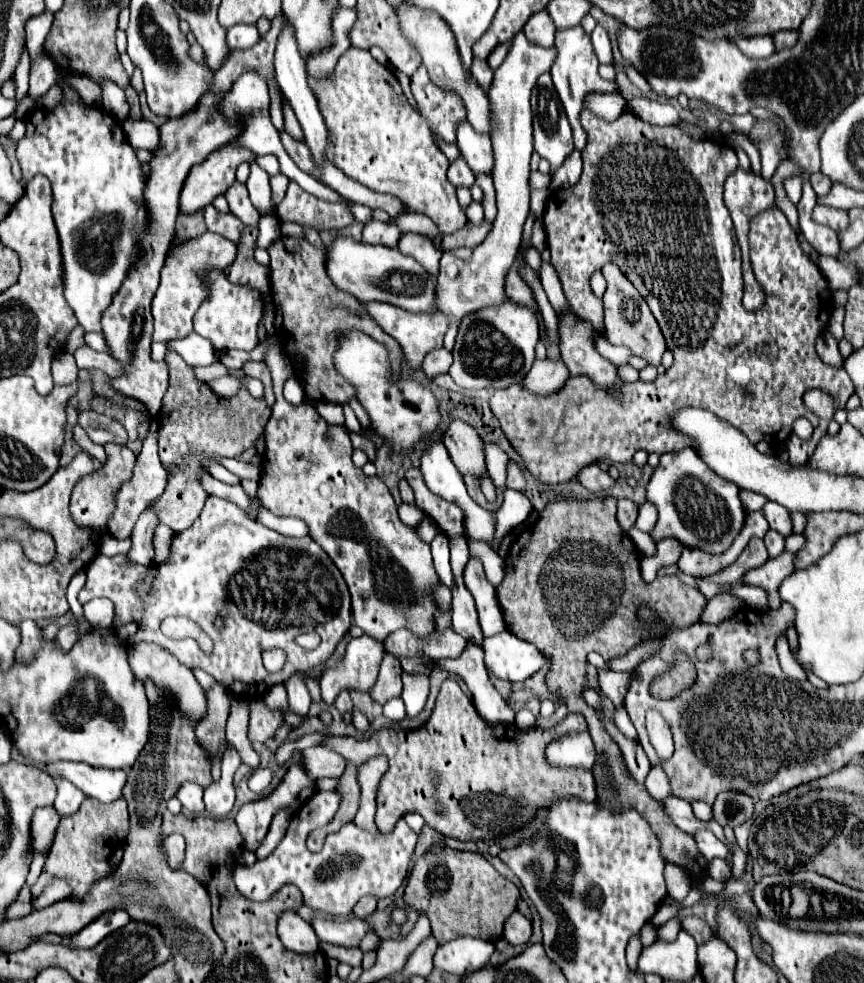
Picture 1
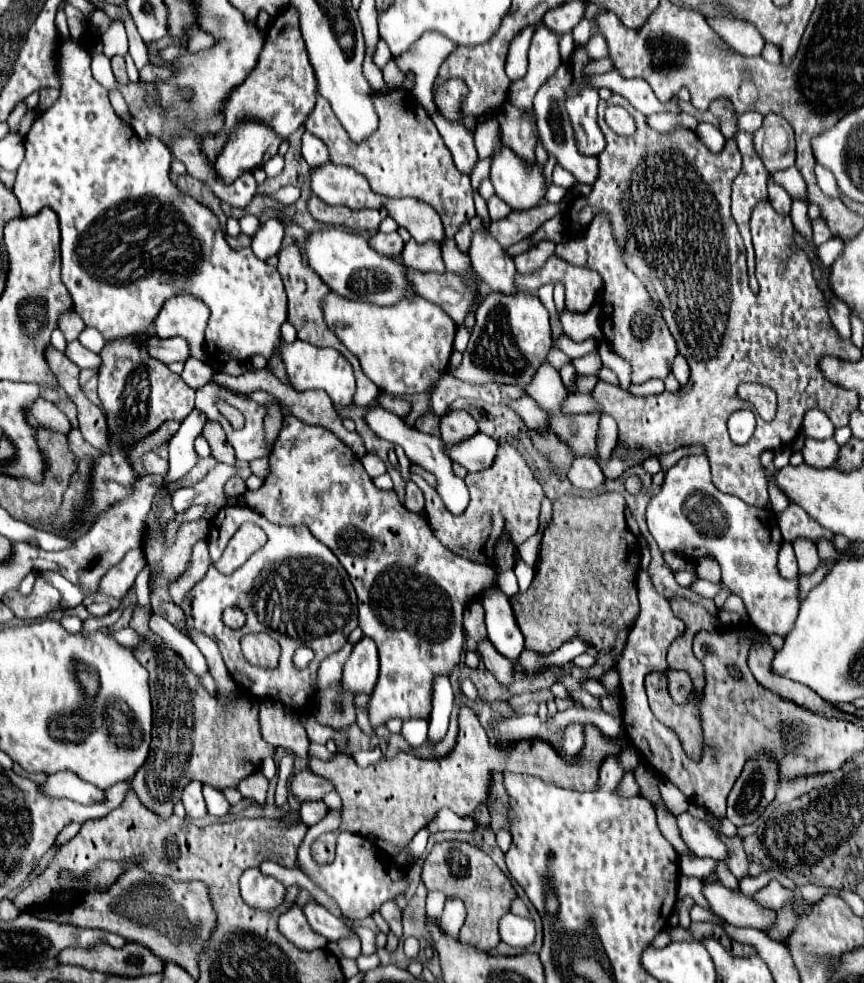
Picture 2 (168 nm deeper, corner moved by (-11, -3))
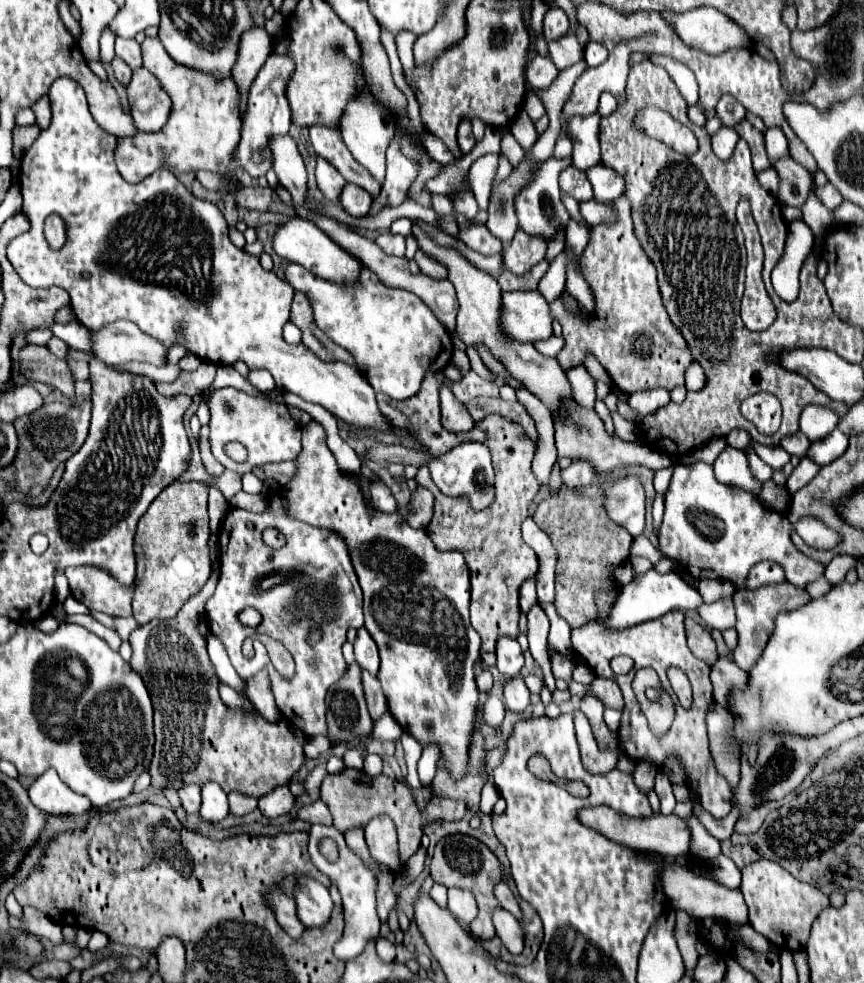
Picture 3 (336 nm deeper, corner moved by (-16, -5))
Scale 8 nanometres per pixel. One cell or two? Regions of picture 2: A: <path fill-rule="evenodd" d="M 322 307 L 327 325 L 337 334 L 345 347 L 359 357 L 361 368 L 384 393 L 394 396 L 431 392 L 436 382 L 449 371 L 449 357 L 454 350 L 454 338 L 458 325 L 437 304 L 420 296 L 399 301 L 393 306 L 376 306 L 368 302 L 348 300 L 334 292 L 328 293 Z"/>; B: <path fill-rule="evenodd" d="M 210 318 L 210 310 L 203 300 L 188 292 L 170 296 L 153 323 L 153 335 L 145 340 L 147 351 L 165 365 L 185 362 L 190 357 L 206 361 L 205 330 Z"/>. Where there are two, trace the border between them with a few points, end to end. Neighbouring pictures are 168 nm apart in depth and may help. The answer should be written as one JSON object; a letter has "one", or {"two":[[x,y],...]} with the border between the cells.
{"A":"one","B":{"two":[[153,334],[159,338],[174,335],[183,337],[188,341],[191,356]]}}

